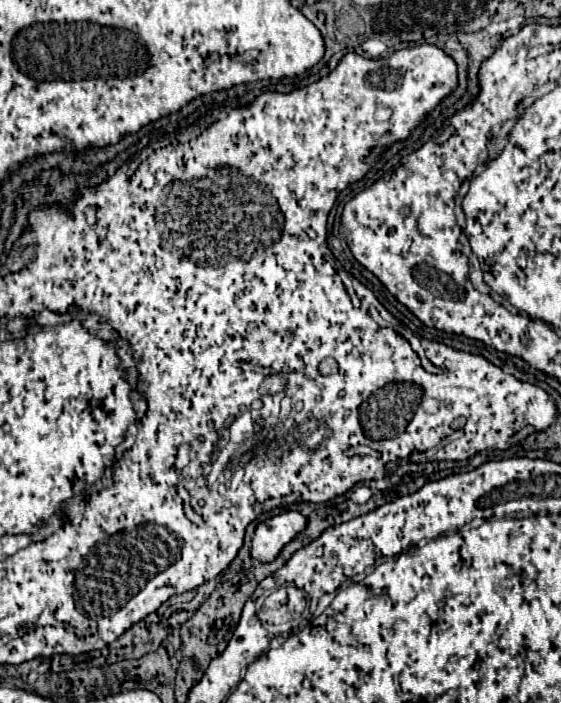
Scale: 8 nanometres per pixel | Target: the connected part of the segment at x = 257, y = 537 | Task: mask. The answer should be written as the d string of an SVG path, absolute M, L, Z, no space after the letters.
M284 511L276 517L258 523L252 535L250 557L262 563L274 561L280 549L286 543L290 543L304 527L306 527L306 517L302 517L296 511Z

